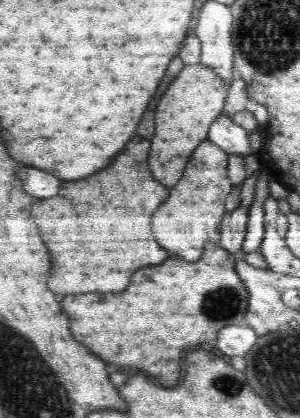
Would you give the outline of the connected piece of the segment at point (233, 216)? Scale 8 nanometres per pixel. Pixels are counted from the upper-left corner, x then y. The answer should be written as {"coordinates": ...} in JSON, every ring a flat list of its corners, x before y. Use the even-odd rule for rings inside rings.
{"coordinates":[[240,205,237,210,231,210,222,219,216,240,225,250,236,253,237,250,242,249,242,244,246,238,248,215,249,207]]}

